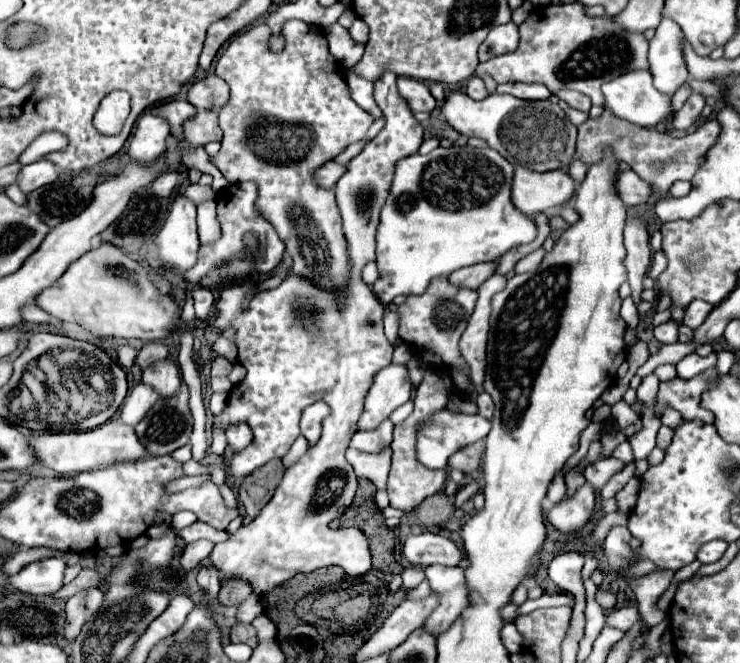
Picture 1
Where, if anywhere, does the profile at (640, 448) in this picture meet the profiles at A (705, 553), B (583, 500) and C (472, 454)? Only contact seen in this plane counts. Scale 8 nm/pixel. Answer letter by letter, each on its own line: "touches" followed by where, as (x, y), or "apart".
A: apart
B: apart
C: apart

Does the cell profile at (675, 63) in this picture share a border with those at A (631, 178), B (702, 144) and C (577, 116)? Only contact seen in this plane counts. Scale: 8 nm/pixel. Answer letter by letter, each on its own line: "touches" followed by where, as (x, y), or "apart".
A: apart
B: apart
C: apart

